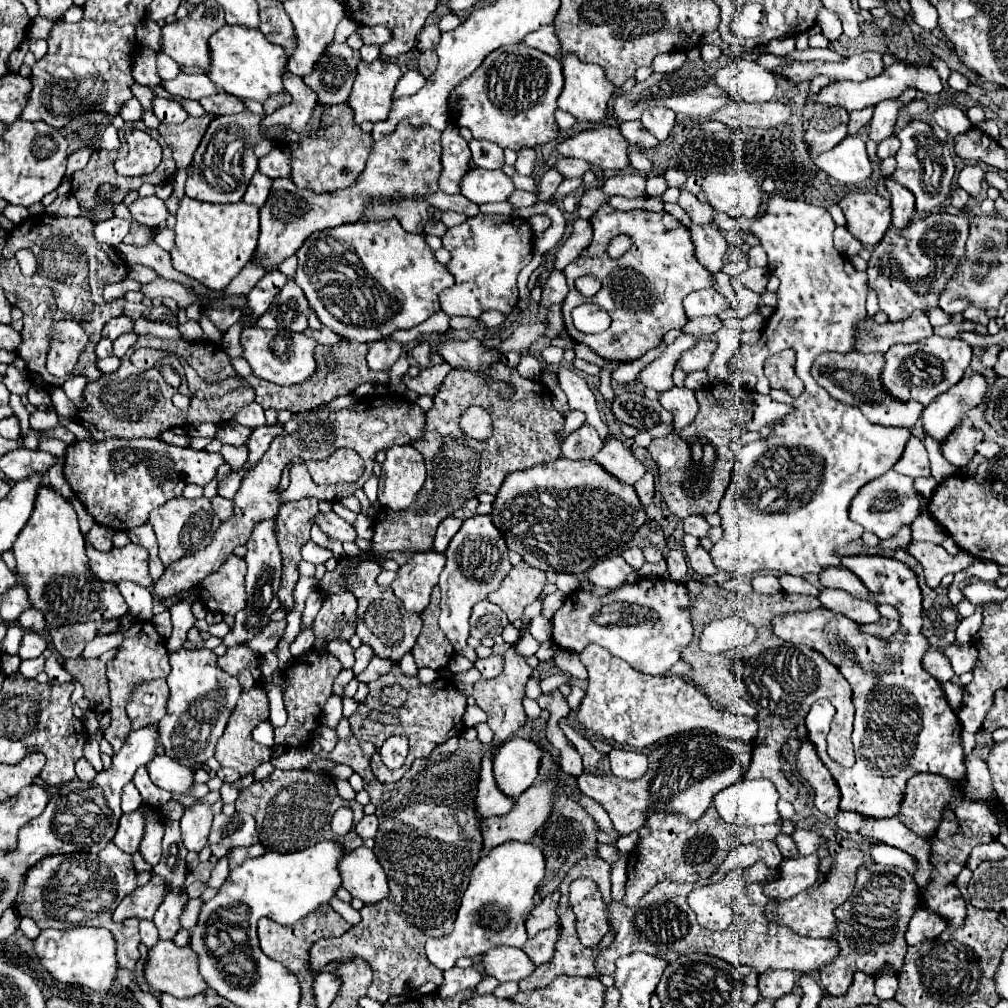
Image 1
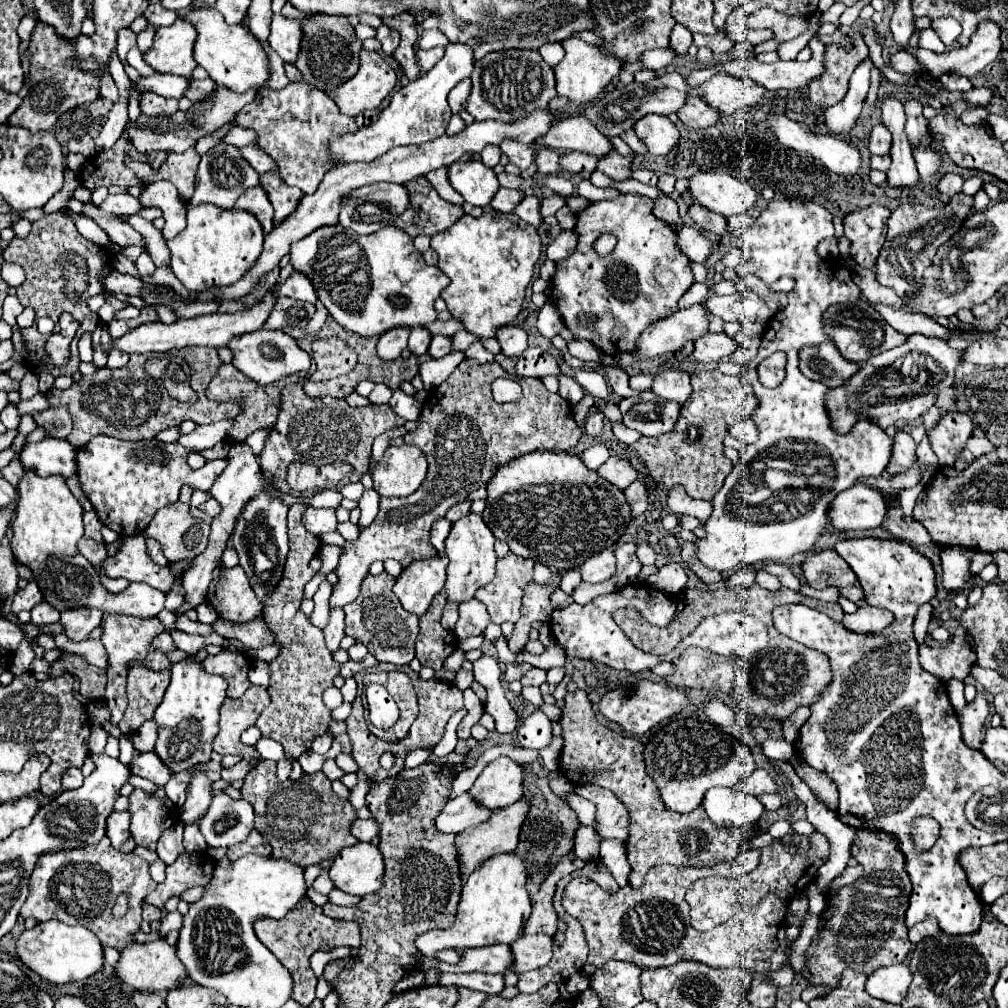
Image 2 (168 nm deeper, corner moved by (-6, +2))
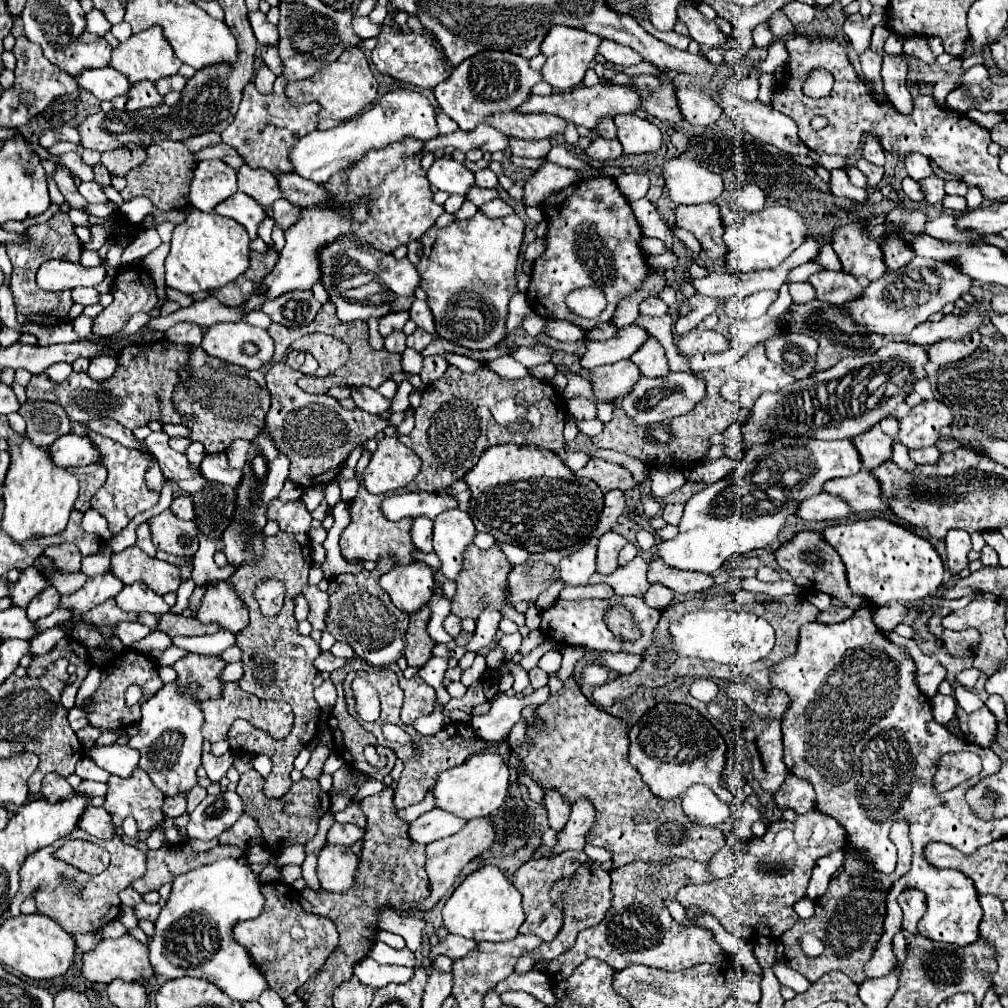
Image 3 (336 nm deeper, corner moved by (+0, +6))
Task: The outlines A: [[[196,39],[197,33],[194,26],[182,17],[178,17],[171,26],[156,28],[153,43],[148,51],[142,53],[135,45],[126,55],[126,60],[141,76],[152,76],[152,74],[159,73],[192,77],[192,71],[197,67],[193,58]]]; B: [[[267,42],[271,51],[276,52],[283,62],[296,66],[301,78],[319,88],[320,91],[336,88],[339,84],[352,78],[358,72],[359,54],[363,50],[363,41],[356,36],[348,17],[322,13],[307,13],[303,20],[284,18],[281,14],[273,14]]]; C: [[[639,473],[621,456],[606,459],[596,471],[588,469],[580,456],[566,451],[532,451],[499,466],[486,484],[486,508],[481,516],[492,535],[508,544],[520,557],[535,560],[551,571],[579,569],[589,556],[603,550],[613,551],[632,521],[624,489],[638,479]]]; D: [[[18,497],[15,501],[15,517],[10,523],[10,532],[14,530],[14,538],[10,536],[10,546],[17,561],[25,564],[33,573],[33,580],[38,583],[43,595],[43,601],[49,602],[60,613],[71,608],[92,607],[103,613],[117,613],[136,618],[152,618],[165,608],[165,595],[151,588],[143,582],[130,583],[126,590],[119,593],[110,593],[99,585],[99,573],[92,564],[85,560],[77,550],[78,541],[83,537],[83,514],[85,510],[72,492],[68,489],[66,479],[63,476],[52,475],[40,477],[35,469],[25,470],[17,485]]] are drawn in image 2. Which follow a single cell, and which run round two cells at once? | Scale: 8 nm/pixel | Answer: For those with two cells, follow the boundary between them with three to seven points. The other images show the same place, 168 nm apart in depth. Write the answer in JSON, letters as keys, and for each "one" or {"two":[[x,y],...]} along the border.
{"A":{"two":[[143,53],[142,58],[157,72]]},"B":{"two":[[302,20],[301,40],[293,65]]},"C":{"two":[[594,471],[608,481],[622,490]]},"D":"one"}

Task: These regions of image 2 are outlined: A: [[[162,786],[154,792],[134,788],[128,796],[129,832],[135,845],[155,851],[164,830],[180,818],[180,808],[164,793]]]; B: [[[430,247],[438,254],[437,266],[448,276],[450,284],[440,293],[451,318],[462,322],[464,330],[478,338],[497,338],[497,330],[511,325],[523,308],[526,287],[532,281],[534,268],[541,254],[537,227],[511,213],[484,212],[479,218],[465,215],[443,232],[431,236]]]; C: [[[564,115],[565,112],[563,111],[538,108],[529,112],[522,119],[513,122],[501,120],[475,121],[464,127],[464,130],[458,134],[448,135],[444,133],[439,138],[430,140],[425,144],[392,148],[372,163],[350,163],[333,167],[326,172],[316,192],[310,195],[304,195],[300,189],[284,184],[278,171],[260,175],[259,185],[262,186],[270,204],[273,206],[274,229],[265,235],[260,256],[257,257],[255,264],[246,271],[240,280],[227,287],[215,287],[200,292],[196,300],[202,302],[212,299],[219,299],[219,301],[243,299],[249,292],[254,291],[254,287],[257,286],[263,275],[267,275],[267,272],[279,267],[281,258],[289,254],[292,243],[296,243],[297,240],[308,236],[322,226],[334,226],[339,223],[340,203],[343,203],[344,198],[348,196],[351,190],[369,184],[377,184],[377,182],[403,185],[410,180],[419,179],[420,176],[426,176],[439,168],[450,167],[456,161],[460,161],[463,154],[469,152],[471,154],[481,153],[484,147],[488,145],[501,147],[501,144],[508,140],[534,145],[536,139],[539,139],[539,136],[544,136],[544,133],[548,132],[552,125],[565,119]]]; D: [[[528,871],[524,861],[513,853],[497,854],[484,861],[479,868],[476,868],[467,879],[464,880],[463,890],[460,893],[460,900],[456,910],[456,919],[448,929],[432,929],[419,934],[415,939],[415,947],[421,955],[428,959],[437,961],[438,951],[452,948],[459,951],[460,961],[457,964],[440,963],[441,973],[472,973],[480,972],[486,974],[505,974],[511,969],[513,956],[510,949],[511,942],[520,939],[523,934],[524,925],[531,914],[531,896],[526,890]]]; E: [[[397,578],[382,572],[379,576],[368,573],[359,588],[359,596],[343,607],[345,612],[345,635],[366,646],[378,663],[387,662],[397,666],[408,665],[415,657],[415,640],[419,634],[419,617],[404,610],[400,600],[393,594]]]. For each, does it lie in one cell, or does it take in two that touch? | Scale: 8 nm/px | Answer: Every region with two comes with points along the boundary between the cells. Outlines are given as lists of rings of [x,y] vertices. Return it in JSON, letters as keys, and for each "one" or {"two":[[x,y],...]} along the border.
{"A":"one","B":"one","C":{"two":[[304,195],[295,206],[295,209],[281,222],[274,225]]},"D":{"two":[[508,945],[506,943],[494,943],[478,947],[466,947],[459,951]]},"E":"one"}

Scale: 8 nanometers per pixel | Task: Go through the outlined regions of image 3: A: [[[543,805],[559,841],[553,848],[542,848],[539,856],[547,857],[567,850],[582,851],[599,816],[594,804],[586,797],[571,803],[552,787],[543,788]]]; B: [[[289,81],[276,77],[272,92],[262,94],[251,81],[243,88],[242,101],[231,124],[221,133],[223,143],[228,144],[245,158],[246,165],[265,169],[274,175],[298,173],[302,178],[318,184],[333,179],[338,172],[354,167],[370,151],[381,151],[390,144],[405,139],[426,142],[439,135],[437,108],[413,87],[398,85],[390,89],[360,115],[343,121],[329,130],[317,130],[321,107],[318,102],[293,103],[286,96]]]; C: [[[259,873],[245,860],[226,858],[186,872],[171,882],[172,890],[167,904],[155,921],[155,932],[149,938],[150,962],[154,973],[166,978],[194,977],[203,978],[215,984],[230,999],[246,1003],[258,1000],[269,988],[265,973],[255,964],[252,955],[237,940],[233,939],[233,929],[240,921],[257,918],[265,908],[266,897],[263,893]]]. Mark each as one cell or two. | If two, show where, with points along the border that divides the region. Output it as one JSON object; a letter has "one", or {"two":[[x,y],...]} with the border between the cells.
{"A":{"two":[[572,803],[567,822],[557,832]]},"B":{"two":[[316,129],[304,134],[289,150],[288,154],[294,172]]},"C":"one"}

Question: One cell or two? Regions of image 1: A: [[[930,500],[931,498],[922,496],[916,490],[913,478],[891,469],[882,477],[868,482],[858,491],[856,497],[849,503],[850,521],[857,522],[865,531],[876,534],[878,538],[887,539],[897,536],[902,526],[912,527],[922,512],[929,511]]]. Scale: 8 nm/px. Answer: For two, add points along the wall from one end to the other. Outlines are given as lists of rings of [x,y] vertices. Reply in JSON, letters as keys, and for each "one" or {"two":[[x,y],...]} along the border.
{"A":"one"}

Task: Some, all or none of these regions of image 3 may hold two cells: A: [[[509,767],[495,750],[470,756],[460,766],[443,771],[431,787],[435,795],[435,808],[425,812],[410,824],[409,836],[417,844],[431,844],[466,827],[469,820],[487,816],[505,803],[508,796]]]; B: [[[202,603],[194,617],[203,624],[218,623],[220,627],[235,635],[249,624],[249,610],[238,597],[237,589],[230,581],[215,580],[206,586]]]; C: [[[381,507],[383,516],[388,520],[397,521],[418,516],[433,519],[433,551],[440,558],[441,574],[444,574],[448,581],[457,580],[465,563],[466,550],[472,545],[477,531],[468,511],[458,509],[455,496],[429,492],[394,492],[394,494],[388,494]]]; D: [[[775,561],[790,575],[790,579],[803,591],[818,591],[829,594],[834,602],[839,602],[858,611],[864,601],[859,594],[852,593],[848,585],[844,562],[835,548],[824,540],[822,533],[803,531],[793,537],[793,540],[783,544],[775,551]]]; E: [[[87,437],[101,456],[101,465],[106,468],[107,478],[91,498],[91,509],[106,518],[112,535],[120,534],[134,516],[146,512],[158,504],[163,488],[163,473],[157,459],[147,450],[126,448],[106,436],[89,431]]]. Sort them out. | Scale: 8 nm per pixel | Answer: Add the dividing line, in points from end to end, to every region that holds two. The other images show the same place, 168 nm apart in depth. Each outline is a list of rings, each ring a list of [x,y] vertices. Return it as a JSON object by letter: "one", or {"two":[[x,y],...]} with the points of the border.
{"A":{"two":[[435,807],[452,811],[468,820]]},"B":"one","C":{"two":[[457,507],[446,509],[433,519]]},"D":"one","E":{"two":[[153,457],[144,479],[151,488],[159,491]]}}

